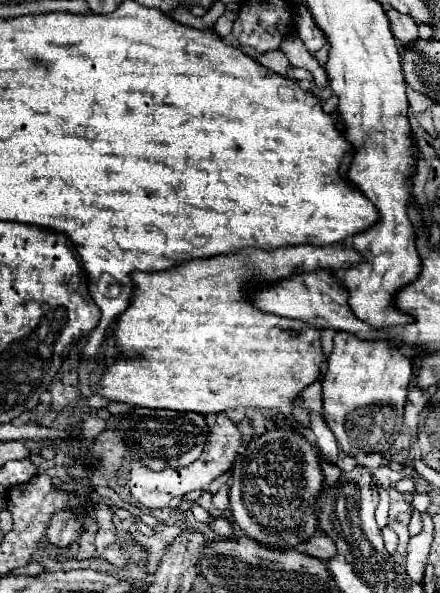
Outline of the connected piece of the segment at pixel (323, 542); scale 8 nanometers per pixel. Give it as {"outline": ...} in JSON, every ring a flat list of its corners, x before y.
{"outline":[[317,534,317,538,311,538,305,552,309,552,311,556,321,558,321,560,325,560,325,562,337,556,337,554,335,554,335,546,333,546,333,542,327,538,327,534,321,534,321,536]]}

